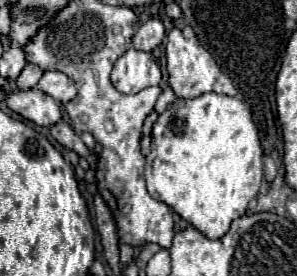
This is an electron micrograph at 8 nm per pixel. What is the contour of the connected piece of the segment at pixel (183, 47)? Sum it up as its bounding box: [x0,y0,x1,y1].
[165,26,237,99]

